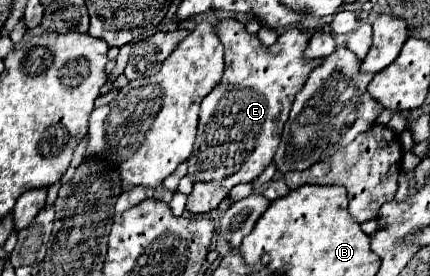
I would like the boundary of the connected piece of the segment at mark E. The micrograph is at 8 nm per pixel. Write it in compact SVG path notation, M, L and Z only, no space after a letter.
M235 19L219 21L215 25L215 31L225 47L225 69L223 69L223 79L201 101L195 149L193 149L191 157L187 159L189 175L205 175L205 181L193 183L193 191L187 197L187 211L191 211L191 213L209 213L211 209L215 209L221 203L221 199L227 197L231 187L235 187L237 183L255 181L263 173L263 169L273 161L273 155L279 147L281 131L289 117L297 91L301 91L311 69L319 63L319 59L313 59L313 61L301 59L301 55L305 51L305 43L309 41L309 33L305 29L289 29L285 33L281 33L279 39L271 47L261 45L259 37L247 33L243 23L239 23Z

